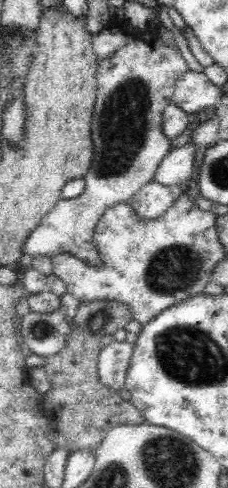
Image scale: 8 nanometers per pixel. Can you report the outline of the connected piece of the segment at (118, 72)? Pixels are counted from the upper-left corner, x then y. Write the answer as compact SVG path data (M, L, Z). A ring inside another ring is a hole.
M117 21L119 27L127 27L129 31L129 45L117 49L109 59L99 63L99 75L97 75L97 103L95 103L95 117L91 123L91 135L93 135L93 163L91 171L85 175L87 189L83 191L81 197L77 199L61 199L43 219L41 223L27 235L27 241L21 245L23 255L31 255L33 259L37 255L41 257L57 257L57 255L73 255L87 263L89 267L103 267L99 251L95 247L95 225L107 209L119 205L119 203L129 203L145 185L149 185L155 177L155 171L163 157L171 151L169 149L169 139L163 135L163 113L169 105L173 105L173 93L177 87L177 81L181 75L189 71L189 65L185 63L183 55L179 49L171 51L167 45L161 43L159 31L147 31L139 33L133 31L127 21Z

